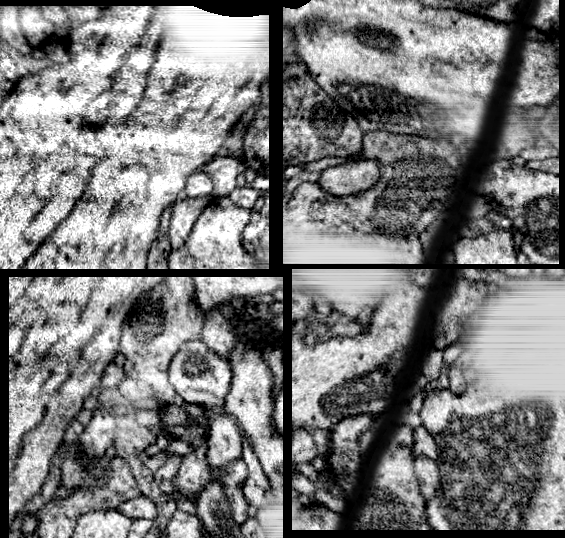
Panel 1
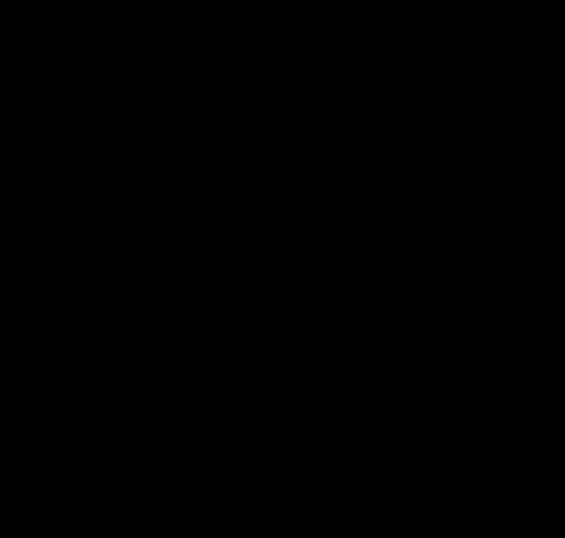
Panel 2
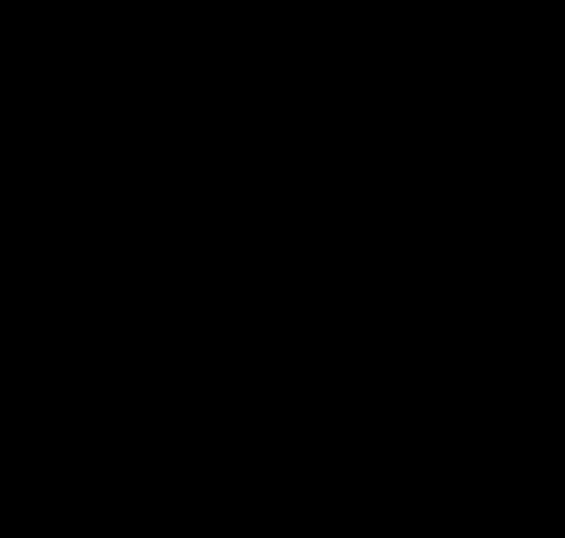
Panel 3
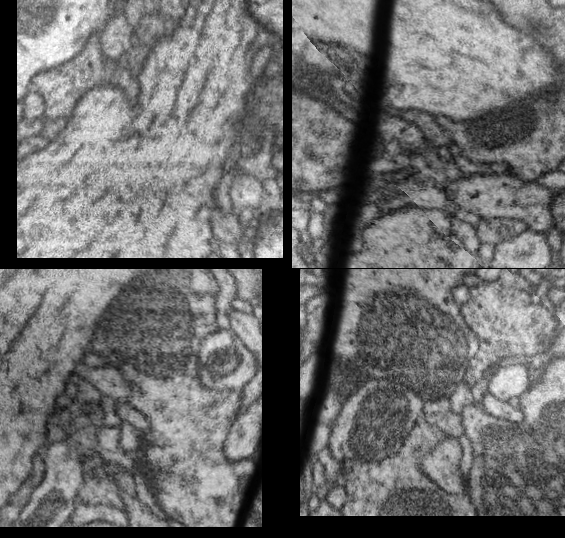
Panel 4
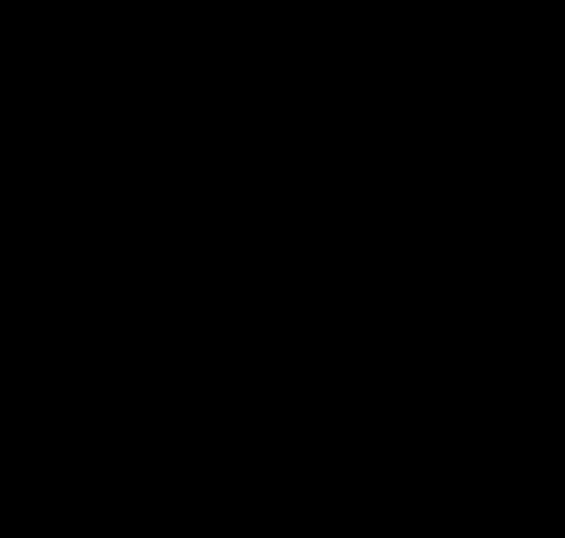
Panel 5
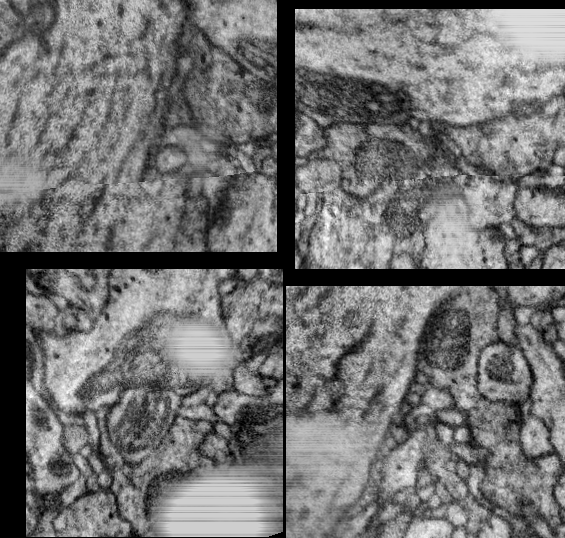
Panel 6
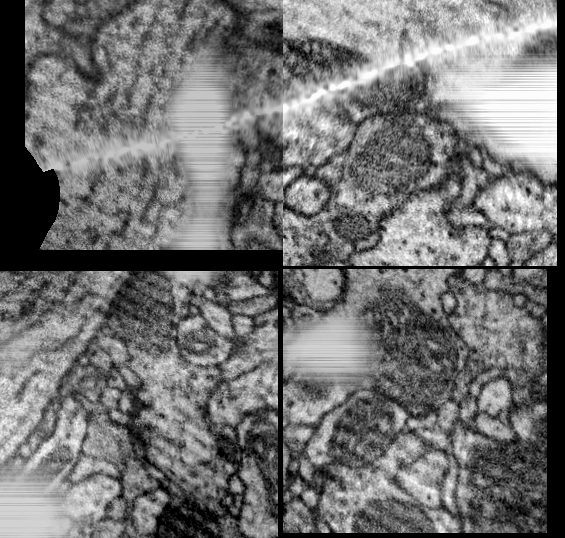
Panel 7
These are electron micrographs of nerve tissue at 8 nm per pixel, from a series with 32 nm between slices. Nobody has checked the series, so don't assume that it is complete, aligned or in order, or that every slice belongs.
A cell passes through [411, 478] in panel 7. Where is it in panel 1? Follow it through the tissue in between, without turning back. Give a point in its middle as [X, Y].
[428, 474]

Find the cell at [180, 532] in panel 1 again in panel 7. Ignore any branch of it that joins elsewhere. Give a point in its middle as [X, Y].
[148, 509]

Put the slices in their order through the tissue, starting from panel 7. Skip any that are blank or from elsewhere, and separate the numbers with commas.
7, 4, 6, 1

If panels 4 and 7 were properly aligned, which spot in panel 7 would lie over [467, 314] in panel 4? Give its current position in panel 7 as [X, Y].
[455, 321]

